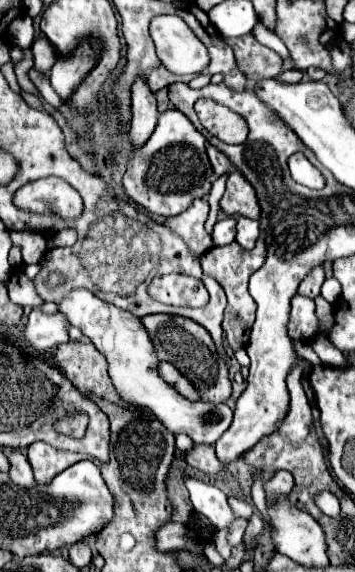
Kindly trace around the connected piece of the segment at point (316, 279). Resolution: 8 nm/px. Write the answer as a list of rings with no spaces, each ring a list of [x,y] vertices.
[[[317,266],[299,285],[299,293],[315,299],[320,294],[321,286],[325,281],[325,272],[323,266]]]

